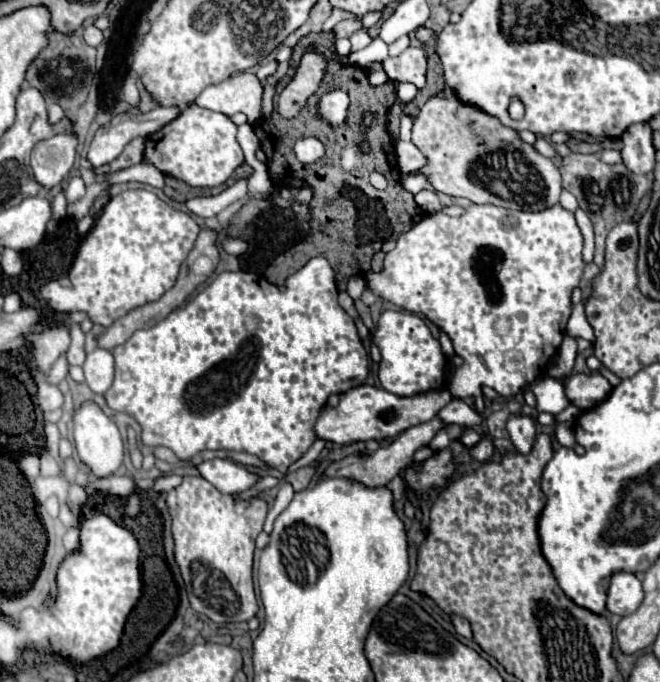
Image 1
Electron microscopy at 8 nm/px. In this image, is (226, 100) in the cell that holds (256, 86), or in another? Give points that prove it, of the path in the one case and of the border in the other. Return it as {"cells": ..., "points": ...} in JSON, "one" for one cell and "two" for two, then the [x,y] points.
{"cells":"one","points":[[240,93]]}

